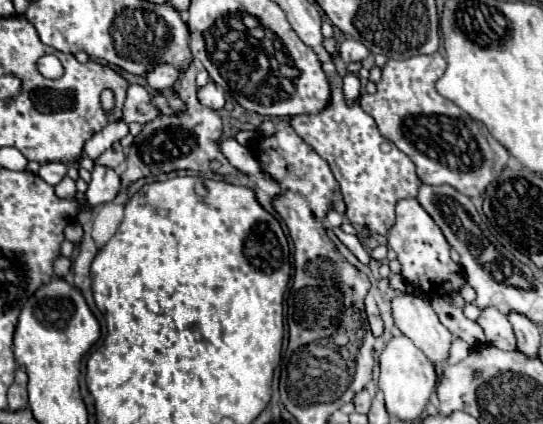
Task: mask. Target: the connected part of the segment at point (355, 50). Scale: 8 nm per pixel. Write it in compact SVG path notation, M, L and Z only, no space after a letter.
M347 38L347 40L339 46L339 54L341 54L343 62L349 64L349 62L363 62L365 56L369 54L369 50L367 50L361 42L357 42L357 40L353 40L353 38Z

